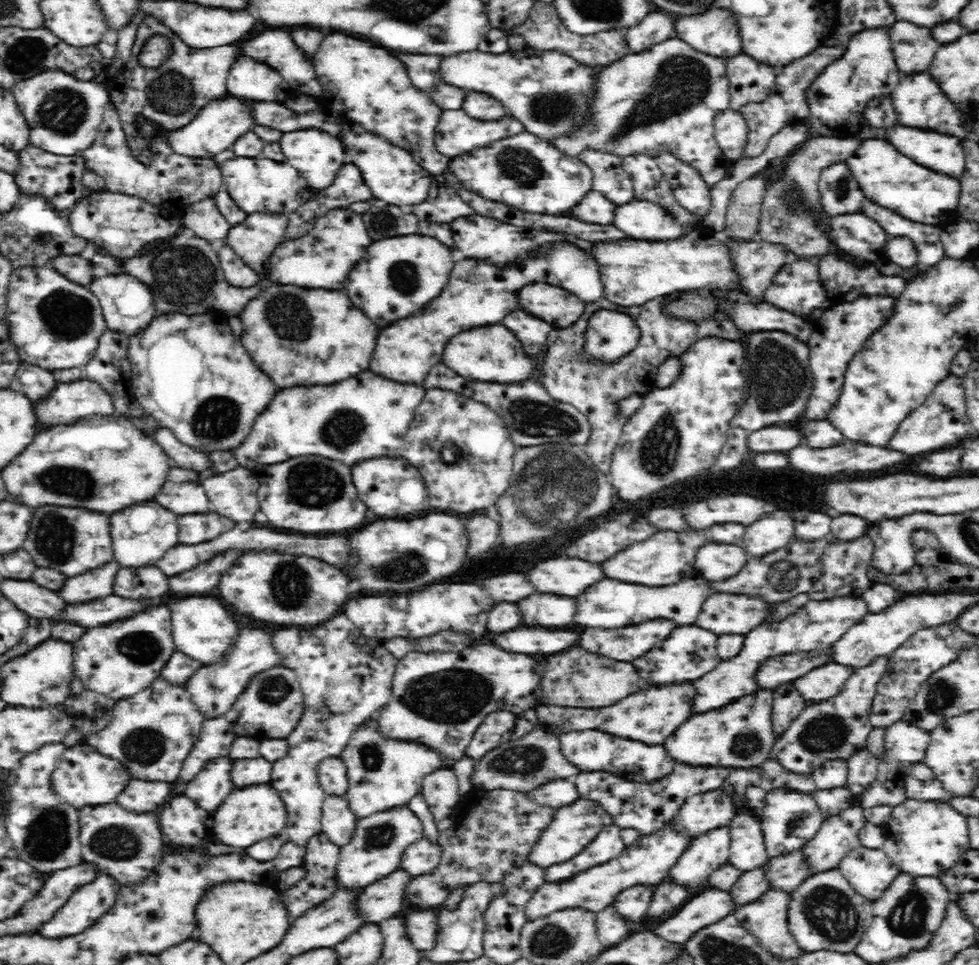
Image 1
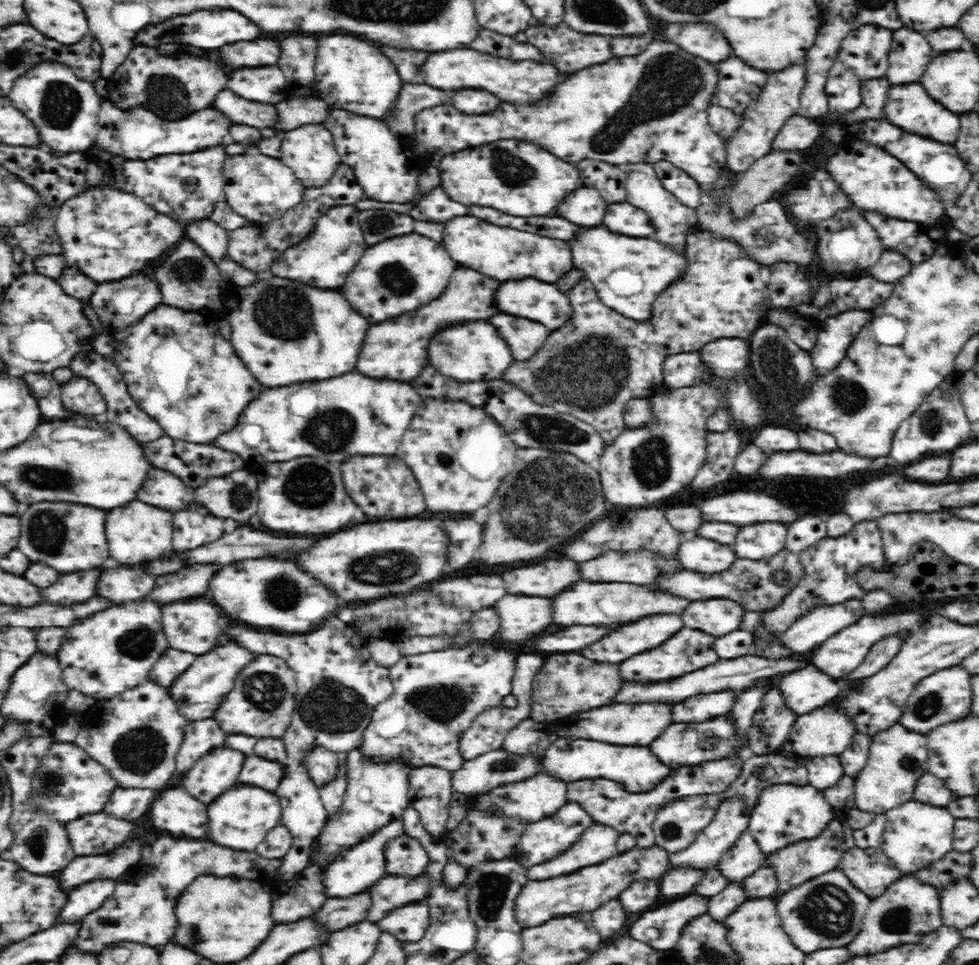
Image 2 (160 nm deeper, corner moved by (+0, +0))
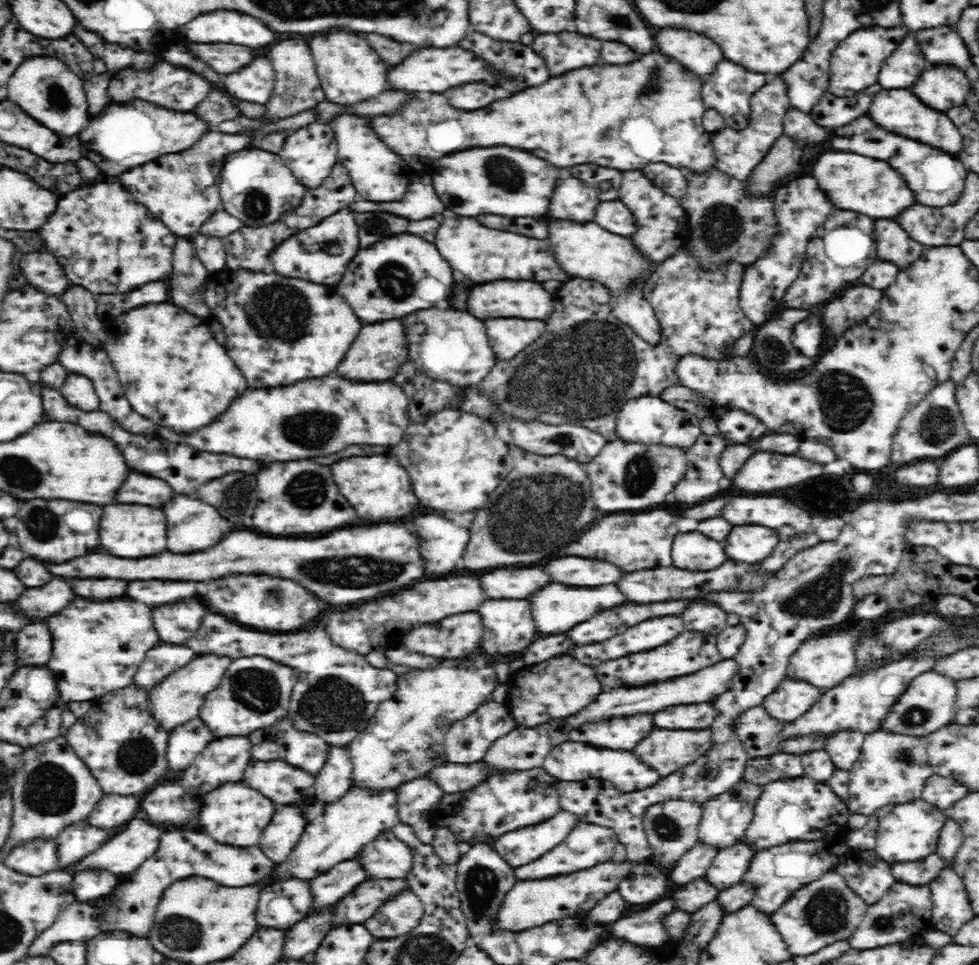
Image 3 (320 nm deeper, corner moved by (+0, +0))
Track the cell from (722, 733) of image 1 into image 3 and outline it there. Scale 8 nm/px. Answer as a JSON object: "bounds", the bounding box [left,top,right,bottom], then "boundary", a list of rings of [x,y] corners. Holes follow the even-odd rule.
{"bounds":[634,726,716,776],"boundary":[[[711,726],[694,730],[658,728],[634,750],[646,762],[650,762],[661,776],[666,776],[683,766],[704,759],[716,745],[714,733]]]}

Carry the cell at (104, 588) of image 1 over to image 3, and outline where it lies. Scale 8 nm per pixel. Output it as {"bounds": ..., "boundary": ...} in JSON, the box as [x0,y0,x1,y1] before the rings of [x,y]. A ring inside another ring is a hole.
{"bounds":[10,576,78,618],"boundary":[[[54,576],[46,586],[28,588],[18,602],[10,604],[24,613],[44,618],[68,608],[76,598],[78,594],[72,588],[72,580],[64,576]]]}

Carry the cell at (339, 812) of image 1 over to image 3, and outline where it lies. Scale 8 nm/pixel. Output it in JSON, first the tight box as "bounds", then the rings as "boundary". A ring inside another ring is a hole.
{"bounds":[314,746,354,803],"boundary":[[[330,746],[330,756],[320,772],[315,778],[314,797],[317,803],[339,802],[354,785],[352,759],[346,748]]]}

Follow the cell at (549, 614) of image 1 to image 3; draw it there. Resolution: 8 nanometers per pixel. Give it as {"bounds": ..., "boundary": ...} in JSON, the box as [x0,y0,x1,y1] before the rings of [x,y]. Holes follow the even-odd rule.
{"bounds":[478,598,540,659],"boundary":[[[488,598],[480,605],[478,611],[484,621],[484,632],[479,647],[479,650],[484,653],[504,659],[509,654],[515,654],[527,648],[540,637],[534,621],[534,613],[532,613],[532,603],[526,599]]]}

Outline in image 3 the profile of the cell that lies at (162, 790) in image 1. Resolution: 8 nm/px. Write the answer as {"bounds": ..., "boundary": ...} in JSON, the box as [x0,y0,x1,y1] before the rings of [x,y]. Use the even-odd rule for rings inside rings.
{"bounds":[87,794,142,828],"boundary":[[[105,794],[87,820],[94,826],[106,828],[126,825],[138,818],[142,804],[140,796],[142,795]]]}

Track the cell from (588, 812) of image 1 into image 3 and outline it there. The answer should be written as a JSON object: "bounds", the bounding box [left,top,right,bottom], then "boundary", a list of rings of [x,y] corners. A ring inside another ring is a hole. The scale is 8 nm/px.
{"bounds":[496,809,580,866],"boundary":[[[561,809],[548,822],[504,834],[496,844],[496,850],[510,865],[524,866],[562,844],[580,822],[576,814]]]}

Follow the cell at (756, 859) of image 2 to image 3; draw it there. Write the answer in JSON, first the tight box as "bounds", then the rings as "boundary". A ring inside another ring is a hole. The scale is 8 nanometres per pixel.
{"bounds":[706,842,756,891],"boundary":[[[745,842],[720,850],[707,870],[706,878],[720,891],[728,889],[744,881],[744,874],[751,868],[756,854],[754,848]]]}

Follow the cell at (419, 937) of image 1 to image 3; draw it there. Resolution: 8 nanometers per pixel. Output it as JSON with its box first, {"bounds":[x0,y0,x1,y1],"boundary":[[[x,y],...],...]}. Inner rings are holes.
{"bounds":[364,889,425,940],"boundary":[[[410,889],[380,907],[373,918],[364,923],[378,940],[404,937],[420,925],[425,914],[422,901]]]}

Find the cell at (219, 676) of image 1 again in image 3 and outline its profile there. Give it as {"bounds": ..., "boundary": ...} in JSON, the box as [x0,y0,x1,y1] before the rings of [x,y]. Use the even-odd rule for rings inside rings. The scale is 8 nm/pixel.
{"bounds":[151,654,235,729],"boundary":[[[200,654],[193,658],[186,666],[179,668],[164,678],[160,684],[151,688],[151,708],[156,719],[168,729],[180,726],[192,718],[200,716],[207,696],[210,695],[220,684],[228,672],[228,668],[235,660],[230,656],[218,656],[218,654]]]}

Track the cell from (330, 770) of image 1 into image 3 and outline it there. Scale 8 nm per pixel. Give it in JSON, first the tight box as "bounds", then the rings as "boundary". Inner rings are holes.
{"bounds":[264,718,330,778],"boundary":[[[288,718],[266,730],[264,738],[278,744],[278,752],[284,762],[306,770],[314,778],[321,774],[330,750],[330,745],[323,738],[298,732]]]}

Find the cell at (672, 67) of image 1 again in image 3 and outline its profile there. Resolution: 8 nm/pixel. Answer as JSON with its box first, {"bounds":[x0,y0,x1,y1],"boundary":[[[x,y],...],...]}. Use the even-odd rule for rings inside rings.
{"bounds":[372,52,716,174],"boundary":[[[648,52],[630,64],[614,66],[600,62],[564,73],[560,78],[550,78],[536,88],[496,100],[484,110],[456,110],[448,104],[444,94],[434,94],[426,100],[416,98],[402,114],[372,117],[372,123],[384,142],[406,160],[410,160],[412,154],[420,158],[442,158],[448,152],[458,152],[472,146],[506,144],[536,152],[536,156],[546,158],[562,168],[592,162],[598,166],[631,171],[644,169],[650,163],[666,163],[694,174],[706,174],[716,169],[716,153],[712,145],[713,133],[708,132],[703,125],[704,112],[707,110],[702,97],[704,82],[705,77],[696,76],[694,71],[682,66],[676,58],[662,52]]]}

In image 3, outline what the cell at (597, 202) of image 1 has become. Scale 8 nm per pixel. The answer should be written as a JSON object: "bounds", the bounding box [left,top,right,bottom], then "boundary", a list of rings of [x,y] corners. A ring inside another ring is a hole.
{"bounds":[550,178,600,222],"boundary":[[[568,178],[560,182],[560,188],[556,188],[556,196],[550,204],[550,214],[560,220],[592,222],[598,204],[600,200],[596,190],[584,186],[576,178]]]}

